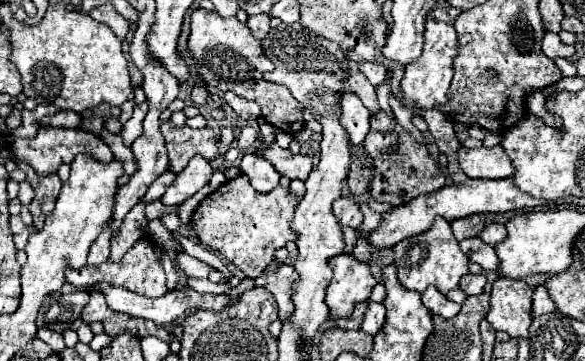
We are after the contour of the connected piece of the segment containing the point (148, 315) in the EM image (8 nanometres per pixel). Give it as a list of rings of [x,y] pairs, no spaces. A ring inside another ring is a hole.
[[[106,282],[100,284],[102,286],[102,292],[106,296],[106,302],[110,306],[110,310],[114,312],[124,312],[128,316],[134,316],[134,318],[144,318],[144,320],[152,320],[156,322],[158,326],[162,324],[172,324],[176,318],[180,318],[182,314],[186,312],[194,312],[194,310],[214,310],[214,312],[220,312],[224,310],[226,306],[230,306],[234,302],[234,298],[226,296],[226,294],[200,294],[196,290],[190,290],[190,288],[180,288],[180,290],[172,290],[168,292],[166,296],[160,296],[160,298],[146,298],[146,296],[140,296],[140,294],[134,294],[126,288],[118,288],[118,286],[110,286]]]

